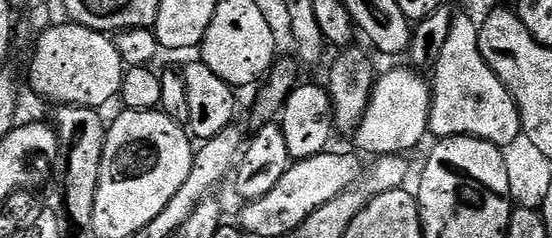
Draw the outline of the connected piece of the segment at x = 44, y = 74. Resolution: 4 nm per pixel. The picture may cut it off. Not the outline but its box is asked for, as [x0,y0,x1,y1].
[29,21,127,108]

